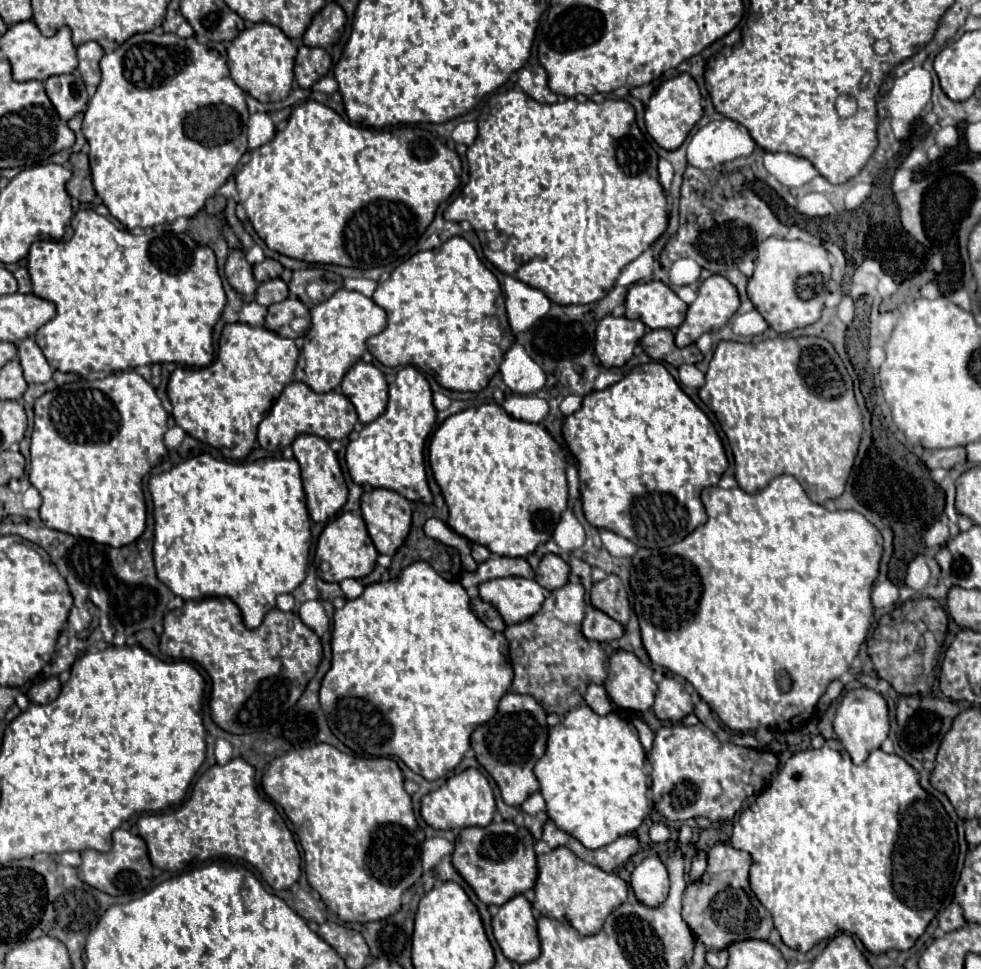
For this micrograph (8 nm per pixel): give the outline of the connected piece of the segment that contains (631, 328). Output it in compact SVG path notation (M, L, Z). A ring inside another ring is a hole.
M604 316L596 328L596 356L604 368L620 368L624 366L644 336L646 326L640 320Z

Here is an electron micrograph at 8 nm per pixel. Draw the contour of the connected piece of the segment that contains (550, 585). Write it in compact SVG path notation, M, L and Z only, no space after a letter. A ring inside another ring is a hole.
M546 554L536 570L536 582L546 590L556 590L568 582L570 566L556 554Z

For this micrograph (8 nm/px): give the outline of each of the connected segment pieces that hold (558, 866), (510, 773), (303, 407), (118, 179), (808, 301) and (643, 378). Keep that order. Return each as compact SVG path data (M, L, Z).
M560 846L550 850L548 854L538 856L538 880L536 880L534 892L536 892L536 898L532 906L544 912L542 916L556 918L560 922L566 920L580 934L596 934L602 928L608 912L612 912L622 902L626 902L628 886L618 874L604 872L598 866L592 866L580 860L568 848Z
M514 692L504 694L494 718L474 730L470 744L476 760L494 778L508 806L520 806L530 794L538 792L538 780L532 768L546 750L546 738L548 724L544 708L540 708L540 704L532 700L532 696L522 696Z
M292 382L284 388L280 398L270 408L268 416L258 426L258 444L264 450L282 450L292 444L298 434L312 434L324 440L342 440L346 438L354 424L358 422L352 402L340 392L316 394L304 382Z
M146 32L134 34L114 52L104 54L100 68L102 82L82 120L82 134L90 144L88 156L96 194L126 230L174 222L178 216L192 218L204 208L206 198L214 196L228 180L248 150L244 90L232 82L226 58L196 38L184 40L176 34Z
M772 238L764 240L758 248L756 270L748 280L748 298L772 330L778 334L788 334L796 328L806 328L820 318L828 282L830 262L822 246L802 240Z
M660 362L640 364L606 390L586 394L582 408L564 418L562 434L578 462L580 500L586 520L642 548L672 546L704 524L706 512L700 502L700 492L706 486L716 486L728 466L714 424L682 392Z

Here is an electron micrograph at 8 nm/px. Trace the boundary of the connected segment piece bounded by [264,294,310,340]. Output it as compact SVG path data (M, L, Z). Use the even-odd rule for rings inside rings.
M288 296L284 302L278 302L278 304L272 304L268 306L268 314L266 314L266 320L264 320L264 328L284 336L284 338L298 338L302 336L300 332L296 332L290 322L294 318L310 318L308 314L308 308L296 298L296 296Z

